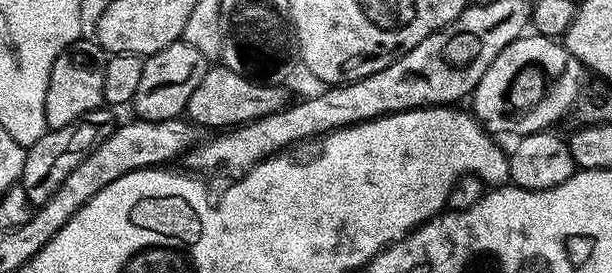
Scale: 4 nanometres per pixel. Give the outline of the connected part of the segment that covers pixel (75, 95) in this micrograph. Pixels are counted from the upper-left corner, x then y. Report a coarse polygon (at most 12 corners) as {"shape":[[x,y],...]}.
{"shape":[[70,44],[50,68],[49,130],[105,105],[106,51]]}

